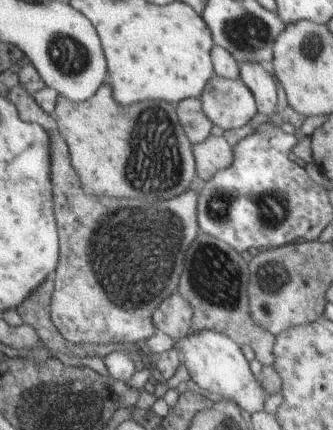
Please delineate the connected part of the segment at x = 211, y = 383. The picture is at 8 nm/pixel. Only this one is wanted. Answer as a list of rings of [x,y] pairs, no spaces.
[[[204,329],[200,332],[191,331],[188,336],[175,341],[175,348],[182,355],[186,370],[192,382],[206,392],[223,396],[237,404],[246,413],[254,414],[264,411],[268,397],[258,377],[250,369],[249,361],[244,357],[240,345],[228,335],[214,330]]]

